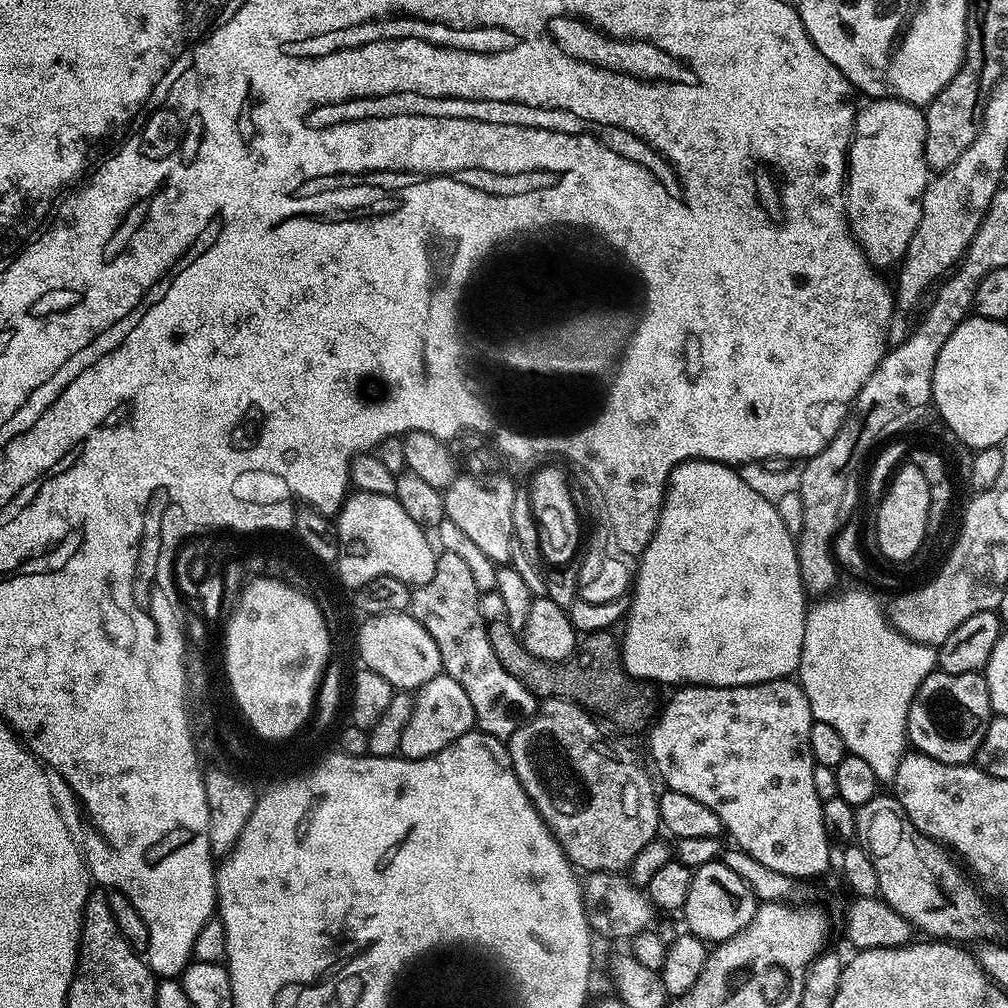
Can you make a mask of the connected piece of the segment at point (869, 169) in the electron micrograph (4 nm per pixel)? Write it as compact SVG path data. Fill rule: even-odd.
M876 98L857 111L852 142L848 146L846 211L852 237L873 269L895 269L904 259L910 238L914 238L914 230L918 230L918 222L922 218L922 198L930 179L925 150L926 118L917 105L908 104L904 100Z

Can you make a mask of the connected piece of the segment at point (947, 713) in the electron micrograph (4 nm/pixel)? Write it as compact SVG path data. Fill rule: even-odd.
M933 670L908 711L908 739L917 752L947 764L972 764L993 718L987 678L976 670Z

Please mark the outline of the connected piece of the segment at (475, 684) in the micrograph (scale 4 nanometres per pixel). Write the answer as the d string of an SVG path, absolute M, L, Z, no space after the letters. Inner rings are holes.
M441 551L430 582L412 588L410 615L434 638L443 675L454 678L466 690L466 698L474 706L475 727L491 736L507 738L536 715L538 698L514 674L502 670L502 662L490 647L488 625L478 611L480 593L463 558Z

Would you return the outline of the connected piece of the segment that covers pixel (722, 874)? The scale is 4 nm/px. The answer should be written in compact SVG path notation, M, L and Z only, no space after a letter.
M713 862L703 864L693 871L690 894L686 894L682 917L684 916L684 924L688 927L685 929L691 935L705 942L719 942L729 940L731 936L738 934L738 930L745 928L754 918L757 907L758 901L750 886L746 886L746 882L742 882L742 878L738 878L738 874L730 870L730 866L723 862Z

